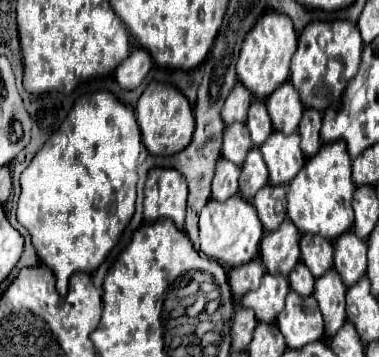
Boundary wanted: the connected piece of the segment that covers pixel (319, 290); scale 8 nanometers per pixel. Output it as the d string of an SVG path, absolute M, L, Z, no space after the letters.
M330 269L320 279L316 279L314 299L320 305L320 311L324 317L324 331L326 331L322 339L332 337L332 333L336 333L340 325L344 325L346 321L344 297L346 297L346 285L342 283L340 275L334 269Z

